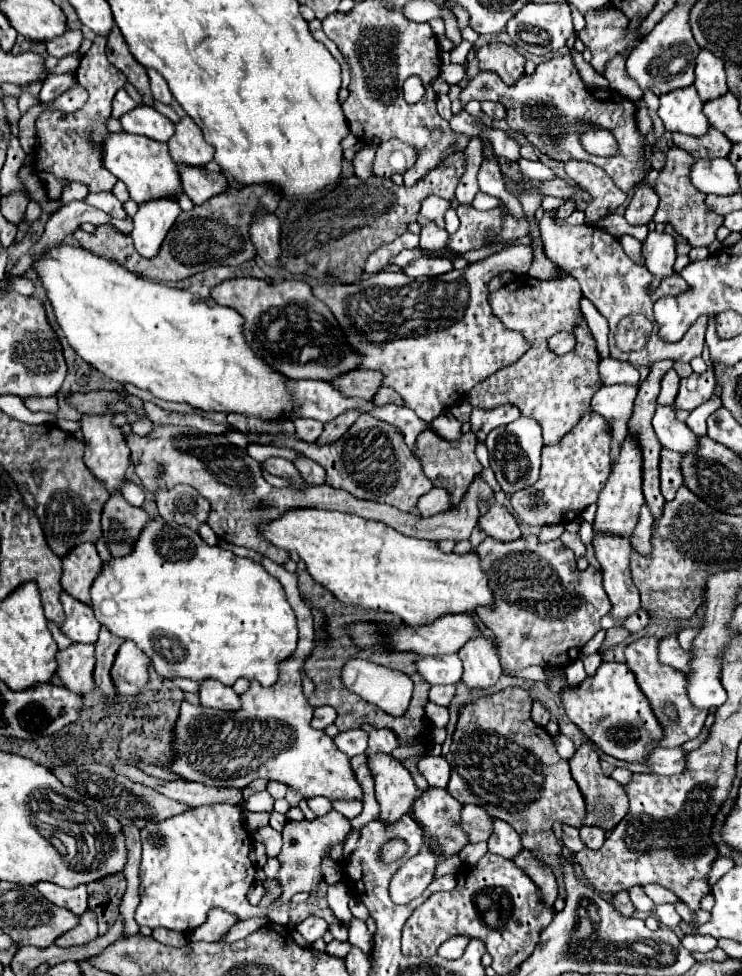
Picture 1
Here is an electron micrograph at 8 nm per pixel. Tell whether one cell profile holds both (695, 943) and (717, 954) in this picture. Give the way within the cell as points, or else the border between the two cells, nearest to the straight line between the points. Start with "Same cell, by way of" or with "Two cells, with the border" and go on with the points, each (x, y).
Two cells, with the border (693, 954), (697, 952), (710, 952), (718, 946)

